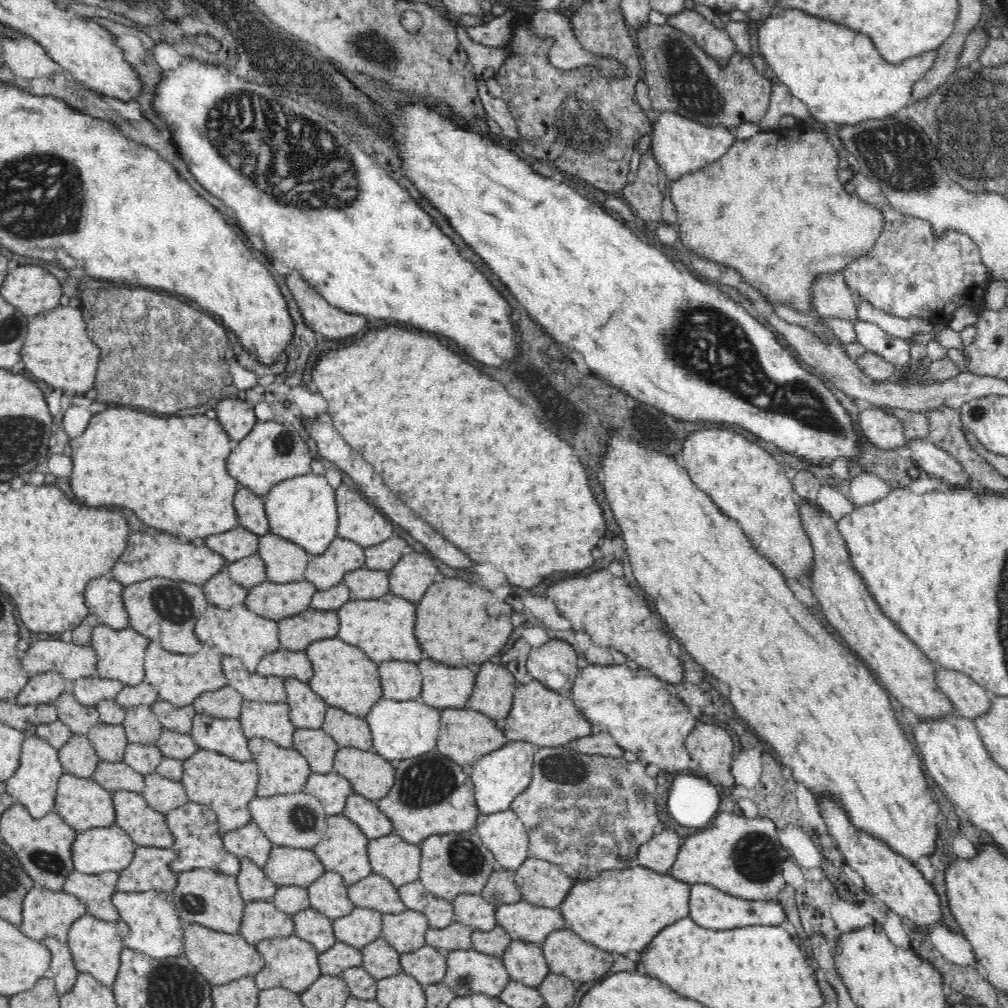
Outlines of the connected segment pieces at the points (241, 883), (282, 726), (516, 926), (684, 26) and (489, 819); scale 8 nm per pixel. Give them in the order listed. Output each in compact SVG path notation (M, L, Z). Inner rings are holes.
M240 857L240 872L236 876L236 881L240 895L246 903L254 900L270 901L278 887L266 876L263 868L248 858Z
M243 699L238 720L243 734L249 740L262 738L282 748L293 748L296 727L290 722L287 703Z
M523 899L496 906L494 918L500 927L508 931L511 939L521 939L536 945L544 943L554 930L566 928L558 908L536 906Z
M695 10L668 15L667 23L687 34L702 51L725 65L736 48L725 29L718 29Z
M510 808L476 818L476 832L494 855L497 868L515 871L528 854L528 834L518 815Z

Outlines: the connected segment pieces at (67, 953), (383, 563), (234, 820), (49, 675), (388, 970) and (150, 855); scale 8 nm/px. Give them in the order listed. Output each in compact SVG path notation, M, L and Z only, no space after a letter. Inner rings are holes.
M53 937L44 939L42 943L51 953L51 964L47 977L55 983L54 986L59 994L64 995L74 988L79 974L75 968L70 948L66 943Z
M399 536L388 538L374 546L365 547L365 568L388 572L407 551L409 548L406 541Z
M198 749L196 754L183 761L182 786L186 789L188 801L208 805L218 817L218 832L224 835L227 831L246 826L252 821L248 802L256 796L258 786L258 764L254 760L240 762L214 751Z
M54 670L32 674L27 679L26 686L23 686L13 701L20 706L52 704L64 693L64 684L66 679Z
M384 938L376 939L361 949L363 968L373 978L381 980L403 972L398 953Z
M136 846L130 866L118 874L116 890L158 890L170 894L178 884L178 875L170 869L175 856L175 848Z

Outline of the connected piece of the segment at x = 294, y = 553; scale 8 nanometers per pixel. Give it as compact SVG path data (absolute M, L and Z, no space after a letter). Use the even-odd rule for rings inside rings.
M270 533L259 538L258 555L266 563L268 580L278 584L301 581L311 558L302 547Z

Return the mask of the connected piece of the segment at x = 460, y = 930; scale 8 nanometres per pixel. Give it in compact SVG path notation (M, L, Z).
M455 920L448 924L446 928L429 927L425 935L426 945L444 953L456 950L471 950L473 949L471 939L473 930L472 927L467 927Z

